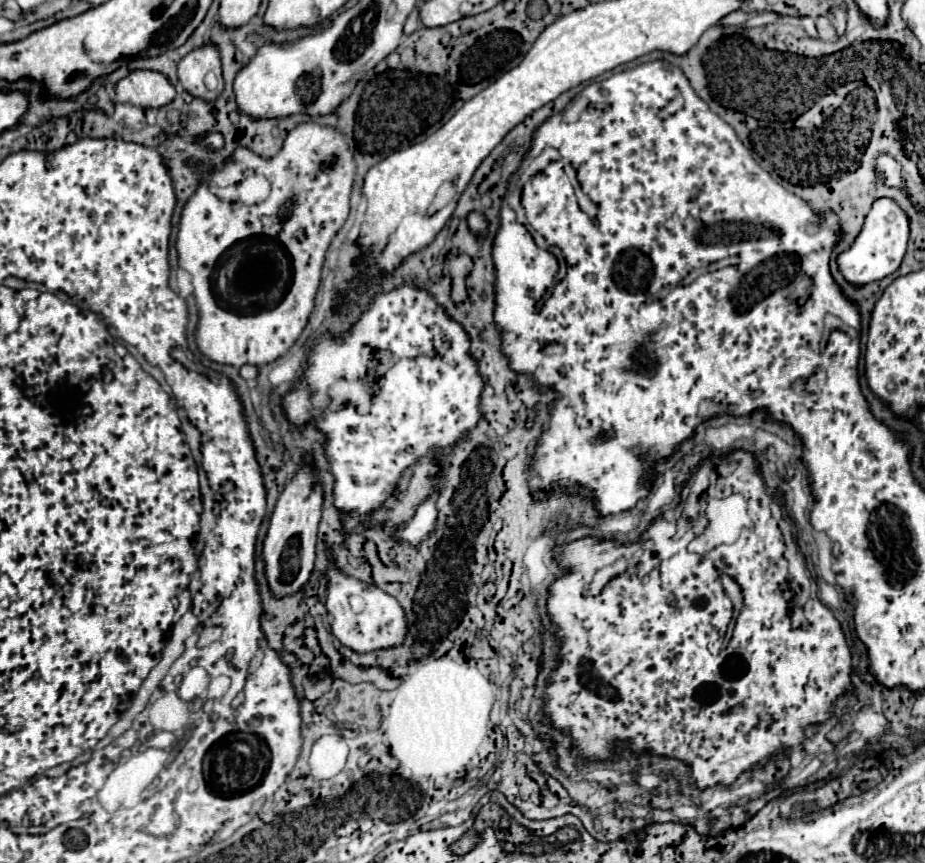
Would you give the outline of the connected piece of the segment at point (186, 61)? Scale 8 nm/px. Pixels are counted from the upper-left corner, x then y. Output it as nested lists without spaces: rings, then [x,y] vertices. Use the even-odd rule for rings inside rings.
[[[203,45],[199,49],[193,49],[191,53],[187,53],[177,67],[177,77],[181,87],[197,97],[203,99],[207,103],[215,101],[219,97],[219,93],[223,91],[223,77],[221,77],[221,59],[219,59],[219,51],[213,45]],[[207,73],[213,73],[217,79],[217,89],[209,91],[205,87],[205,77]]]

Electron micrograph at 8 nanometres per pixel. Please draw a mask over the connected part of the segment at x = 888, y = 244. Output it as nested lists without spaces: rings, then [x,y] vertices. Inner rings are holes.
[[[889,197],[877,199],[871,205],[865,225],[863,225],[859,237],[855,239],[855,243],[851,245],[851,249],[843,251],[837,259],[843,277],[853,285],[865,285],[865,283],[887,277],[889,273],[893,273],[901,265],[905,249],[907,249],[907,239],[909,239],[907,213]]]

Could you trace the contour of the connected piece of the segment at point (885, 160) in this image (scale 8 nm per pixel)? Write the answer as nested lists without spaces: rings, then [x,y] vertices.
[[[879,157],[877,159],[877,167],[879,171],[885,175],[885,183],[891,185],[891,187],[903,187],[903,181],[901,181],[901,171],[899,171],[899,163],[891,157]]]

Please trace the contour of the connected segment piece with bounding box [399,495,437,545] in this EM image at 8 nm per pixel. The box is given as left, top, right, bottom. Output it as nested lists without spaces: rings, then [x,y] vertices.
[[[431,495],[425,503],[421,503],[415,511],[415,517],[399,529],[399,539],[409,541],[411,545],[419,545],[421,539],[425,539],[429,535],[429,531],[433,531],[435,519],[437,519],[437,507],[435,507],[435,499],[437,495]]]

